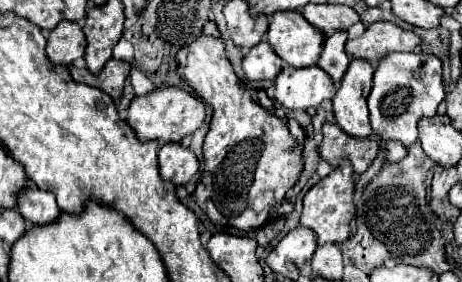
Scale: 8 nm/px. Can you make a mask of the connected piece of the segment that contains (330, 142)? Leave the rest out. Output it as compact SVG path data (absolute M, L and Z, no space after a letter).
M325 122L323 124L323 142L319 146L321 158L325 158L331 166L339 166L343 160L353 164L357 174L363 174L373 160L377 158L379 144L373 138L355 138L345 134L339 126Z

